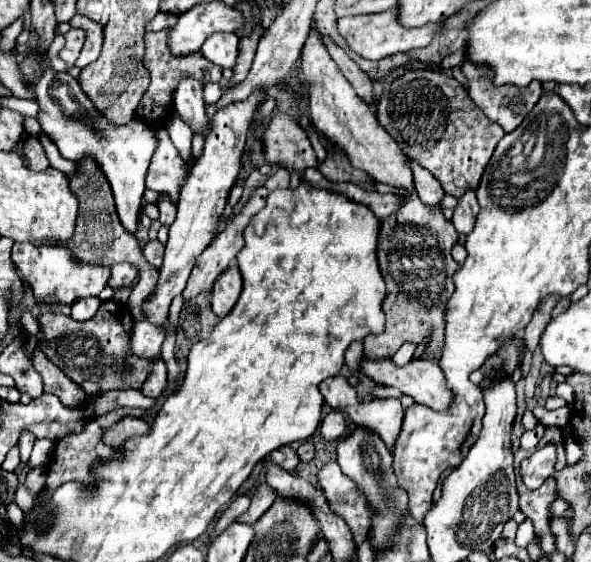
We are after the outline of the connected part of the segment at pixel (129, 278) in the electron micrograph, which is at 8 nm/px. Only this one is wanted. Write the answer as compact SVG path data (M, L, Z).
M115 264L111 270L113 270L111 288L115 288L115 290L131 286L139 276L139 268L133 264Z

